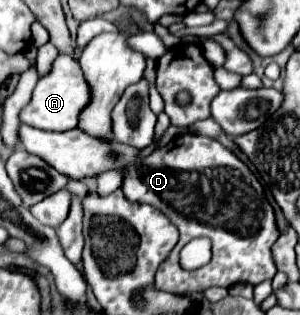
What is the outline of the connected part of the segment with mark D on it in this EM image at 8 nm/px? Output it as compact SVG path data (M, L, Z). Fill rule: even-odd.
M21 125L19 145L29 153L45 159L61 175L77 181L117 169L123 173L121 189L125 199L131 203L153 205L171 219L171 223L179 229L179 241L165 263L161 263L157 269L157 289L167 293L205 291L213 285L257 285L275 277L271 245L279 237L279 231L273 209L251 169L217 139L183 133L171 139L165 147L153 149L147 157L139 157L137 147L117 143L115 139L99 139L81 129L51 133ZM195 237L211 239L213 259L201 269L185 271L179 265L179 251Z

